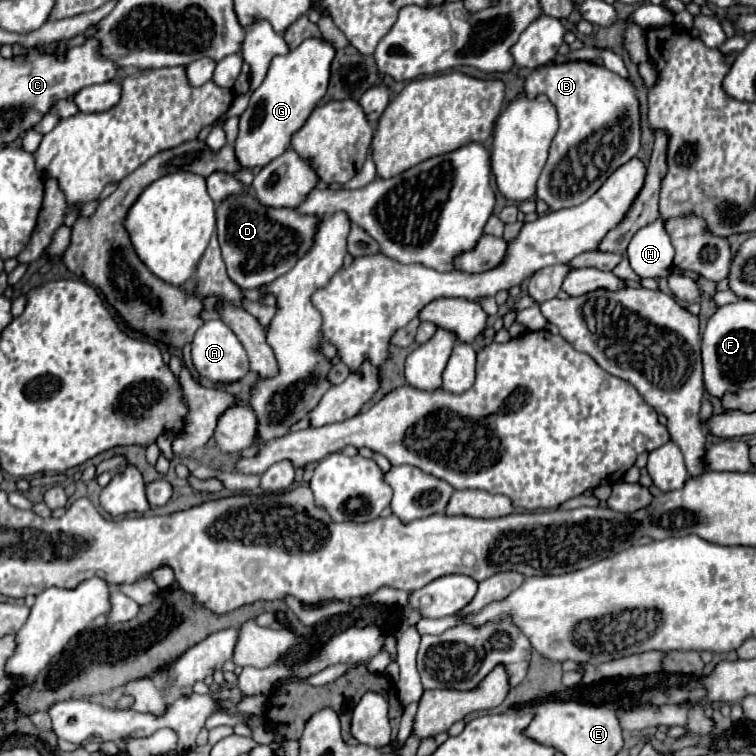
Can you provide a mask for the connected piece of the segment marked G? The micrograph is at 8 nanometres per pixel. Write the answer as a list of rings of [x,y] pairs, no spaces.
[[[308,38],[290,54],[276,56],[272,60],[264,82],[252,94],[246,112],[240,116],[240,132],[234,142],[234,150],[244,168],[262,168],[290,148],[294,132],[302,128],[320,98],[326,94],[332,58],[334,48],[328,42]]]

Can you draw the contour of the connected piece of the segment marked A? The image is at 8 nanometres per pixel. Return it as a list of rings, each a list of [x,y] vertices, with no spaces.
[[[208,320],[198,328],[192,342],[192,364],[200,376],[212,382],[234,382],[244,378],[250,370],[246,350],[242,348],[238,336],[234,336],[234,330],[222,320]]]

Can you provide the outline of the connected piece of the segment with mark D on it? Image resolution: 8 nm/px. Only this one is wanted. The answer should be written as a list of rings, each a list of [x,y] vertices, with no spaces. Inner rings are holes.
[[[254,192],[220,200],[216,206],[216,224],[228,278],[242,290],[252,290],[284,276],[302,256],[306,256],[306,252],[310,252],[320,222],[320,216],[306,216],[296,208],[266,208],[254,200]]]

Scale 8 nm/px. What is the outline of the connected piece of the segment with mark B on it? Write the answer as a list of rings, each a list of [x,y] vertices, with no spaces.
[[[570,60],[564,64],[548,64],[534,68],[524,78],[524,94],[534,100],[538,96],[546,96],[560,120],[560,128],[552,140],[546,166],[538,178],[536,196],[548,204],[550,210],[562,210],[570,206],[578,206],[588,200],[604,182],[610,172],[626,164],[640,150],[640,102],[636,96],[636,86],[632,78],[622,78],[616,72],[608,70],[602,64],[586,62],[586,60]]]

